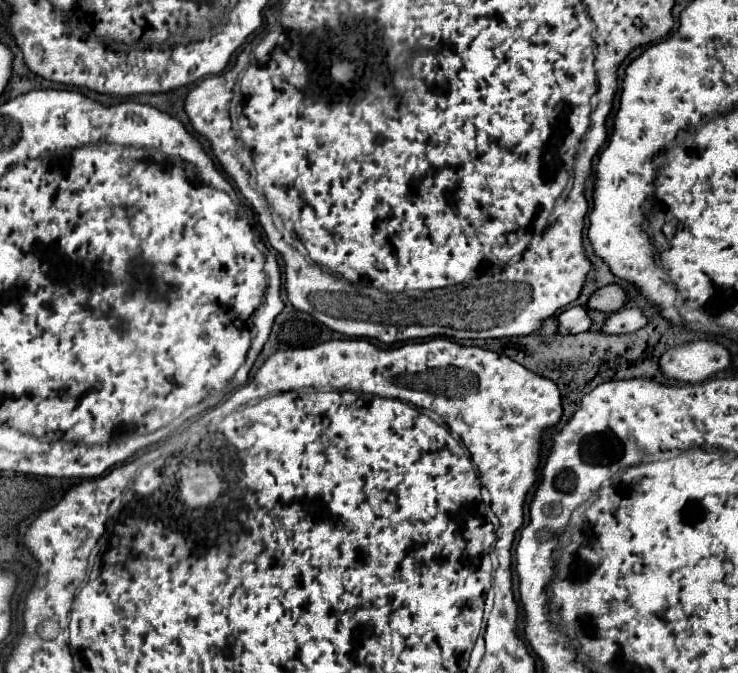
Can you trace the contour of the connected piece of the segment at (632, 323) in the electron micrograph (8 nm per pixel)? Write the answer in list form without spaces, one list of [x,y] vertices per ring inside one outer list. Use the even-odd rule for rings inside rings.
[[[635,308],[619,310],[605,320],[601,332],[605,332],[605,334],[629,334],[629,332],[643,328],[645,324],[647,324],[647,318],[639,310],[635,310]]]

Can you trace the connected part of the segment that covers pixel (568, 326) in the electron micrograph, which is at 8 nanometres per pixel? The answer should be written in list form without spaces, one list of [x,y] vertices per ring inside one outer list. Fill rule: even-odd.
[[[569,308],[559,314],[557,318],[557,332],[559,334],[579,334],[589,330],[591,318],[587,316],[587,308]]]

